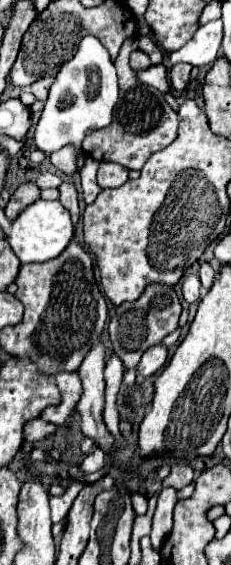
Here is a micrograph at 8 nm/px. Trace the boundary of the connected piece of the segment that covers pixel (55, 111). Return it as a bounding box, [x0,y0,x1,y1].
[35,37,119,171]

